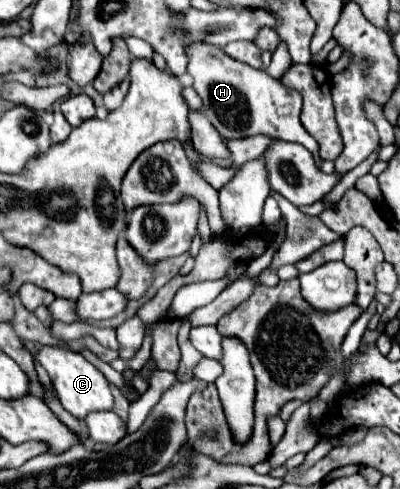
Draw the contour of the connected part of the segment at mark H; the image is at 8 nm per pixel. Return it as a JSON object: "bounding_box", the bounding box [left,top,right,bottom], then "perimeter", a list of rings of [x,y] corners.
{"bounding_box":[188,42,322,164],"perimeter":[[[202,42],[190,46],[188,74],[194,78],[194,90],[202,98],[204,116],[218,130],[224,142],[264,134],[272,140],[302,144],[314,154],[318,164],[322,162],[318,156],[316,140],[300,124],[298,116],[302,108],[302,96],[296,90],[284,88],[264,70],[256,70],[238,60],[230,60],[230,56],[226,56],[220,48],[210,48],[210,44]]]}

